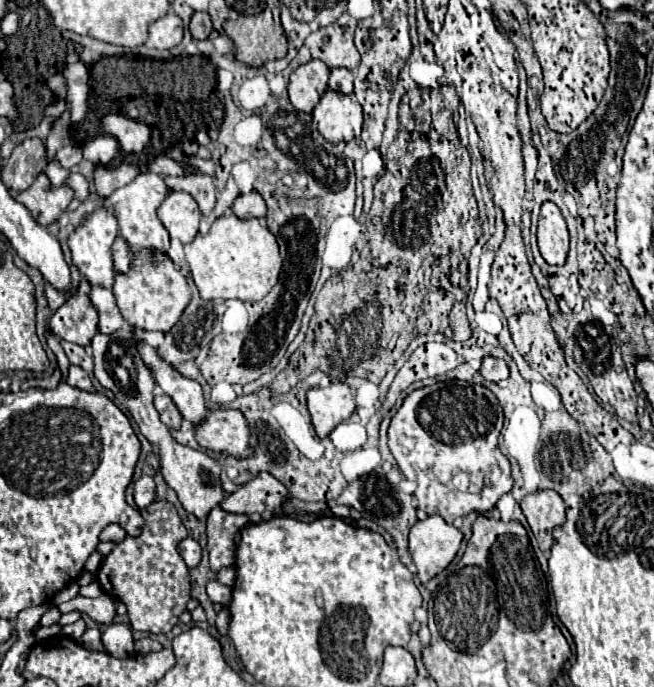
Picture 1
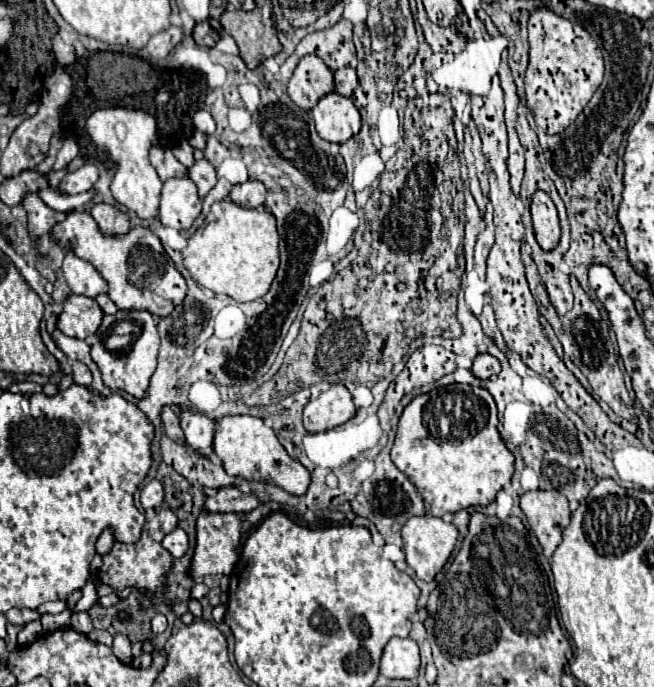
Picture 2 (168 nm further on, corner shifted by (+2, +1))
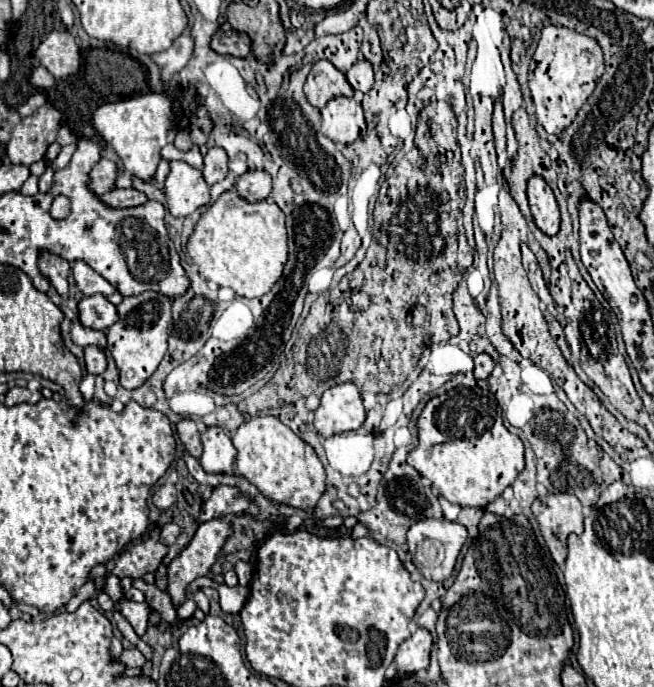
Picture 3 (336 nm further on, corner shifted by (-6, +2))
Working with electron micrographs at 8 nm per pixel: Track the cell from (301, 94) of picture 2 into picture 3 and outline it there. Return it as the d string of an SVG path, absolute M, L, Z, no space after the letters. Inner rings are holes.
M317 61L307 77L305 95L309 103L321 109L333 97L353 97L355 91L349 85L347 77L329 61Z

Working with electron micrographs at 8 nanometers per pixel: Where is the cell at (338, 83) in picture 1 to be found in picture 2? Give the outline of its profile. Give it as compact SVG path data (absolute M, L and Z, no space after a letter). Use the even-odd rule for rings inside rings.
M339 68L333 72L335 76L335 90L343 96L351 96L357 86L357 74L353 68Z

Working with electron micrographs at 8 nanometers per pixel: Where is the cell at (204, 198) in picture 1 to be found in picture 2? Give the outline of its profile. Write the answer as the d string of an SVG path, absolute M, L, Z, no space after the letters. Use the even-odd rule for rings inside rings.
M205 158L199 160L199 162L195 162L195 164L189 168L187 176L189 176L189 178L195 182L195 186L199 188L199 196L201 196L201 198L205 198L207 192L217 184L215 168L213 168Z

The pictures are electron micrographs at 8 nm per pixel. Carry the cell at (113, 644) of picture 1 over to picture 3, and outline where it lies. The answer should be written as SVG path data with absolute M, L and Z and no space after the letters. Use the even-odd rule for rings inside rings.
M125 649L125 651L121 653L119 661L121 661L125 667L143 667L147 659L141 655L139 649Z

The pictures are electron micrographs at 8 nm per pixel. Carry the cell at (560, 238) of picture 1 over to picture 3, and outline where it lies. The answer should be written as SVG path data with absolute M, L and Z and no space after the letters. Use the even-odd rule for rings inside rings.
M531 177L527 181L527 199L529 199L529 209L531 209L535 225L543 233L555 235L561 223L559 207L551 187L545 183L543 177Z

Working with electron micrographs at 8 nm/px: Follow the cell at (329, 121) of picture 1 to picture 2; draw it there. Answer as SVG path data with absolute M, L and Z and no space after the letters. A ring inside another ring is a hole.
M339 92L325 94L311 110L311 114L319 136L327 142L343 144L351 136L359 134L361 114L355 108L353 100L341 96Z

